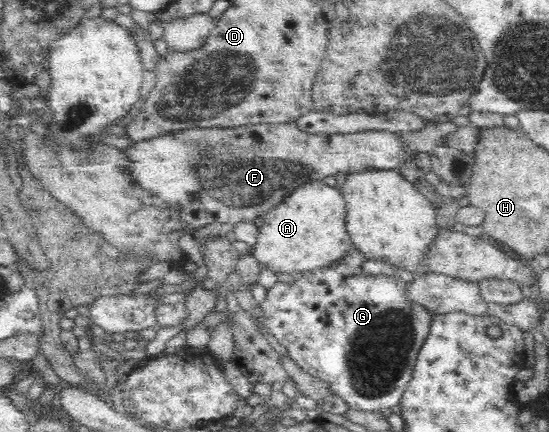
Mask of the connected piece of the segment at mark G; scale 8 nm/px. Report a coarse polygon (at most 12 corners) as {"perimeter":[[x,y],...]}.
{"perimeter":[[355,248],[277,282],[270,333],[349,408],[401,404],[431,315]]}

